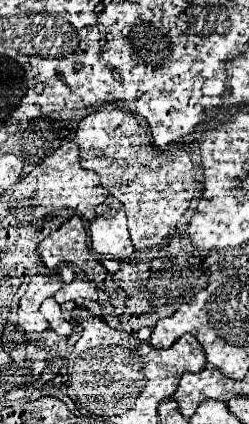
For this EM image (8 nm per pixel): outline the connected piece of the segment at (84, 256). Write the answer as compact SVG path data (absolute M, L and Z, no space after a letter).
M72 217L58 231L48 235L40 243L38 251L48 269L56 269L64 263L72 263L72 265L80 267L88 279L96 285L97 291L100 291L102 283L106 283L106 279L110 281L108 275L111 274L104 269L102 263L98 263L98 260L94 259L86 239L88 239L88 235L86 235L82 219Z

